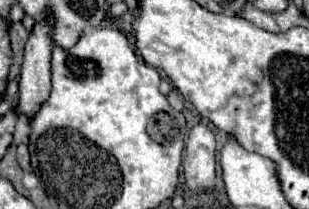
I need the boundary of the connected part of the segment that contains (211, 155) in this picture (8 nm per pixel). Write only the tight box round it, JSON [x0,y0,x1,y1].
[183,123,217,189]

